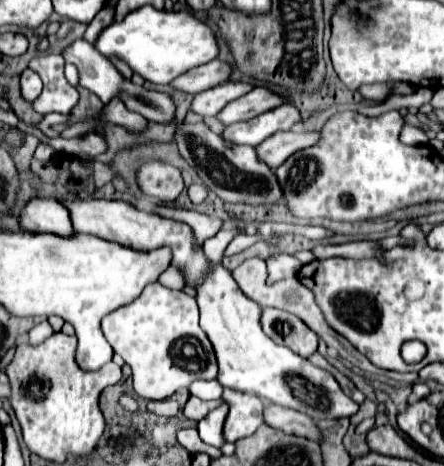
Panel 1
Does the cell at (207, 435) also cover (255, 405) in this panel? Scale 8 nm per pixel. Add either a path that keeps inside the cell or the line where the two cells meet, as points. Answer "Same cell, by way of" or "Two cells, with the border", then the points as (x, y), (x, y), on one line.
Two cells, with the border (222, 402), (227, 403), (227, 405), (229, 406), (228, 415), (223, 425), (223, 437), (225, 438), (226, 442)

